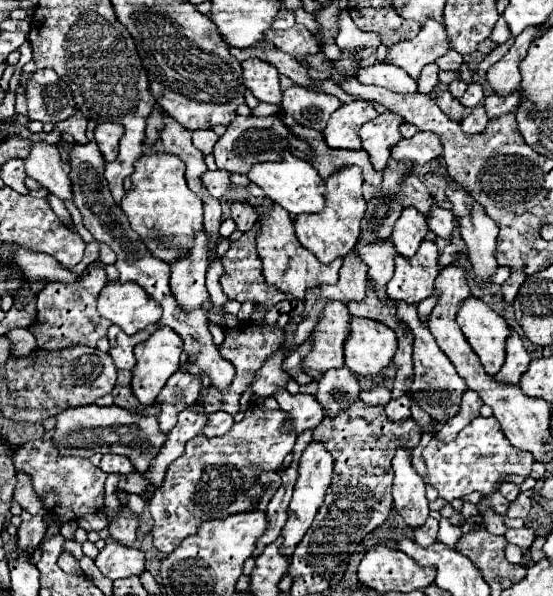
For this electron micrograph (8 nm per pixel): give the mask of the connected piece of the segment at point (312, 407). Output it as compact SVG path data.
M279 389L275 393L275 399L277 399L279 407L289 413L291 423L287 423L285 427L295 429L297 433L301 433L305 429L315 429L325 417L323 407L315 401L313 395L303 395L303 393L291 395L287 389Z

